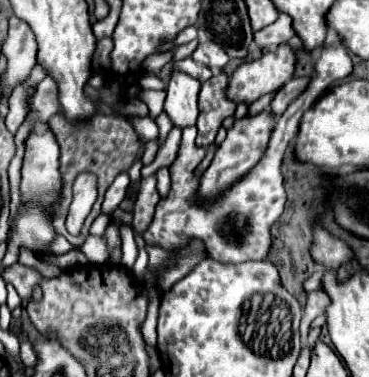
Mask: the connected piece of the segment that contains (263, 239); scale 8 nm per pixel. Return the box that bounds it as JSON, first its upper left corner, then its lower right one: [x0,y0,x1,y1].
[143,43,353,263]

